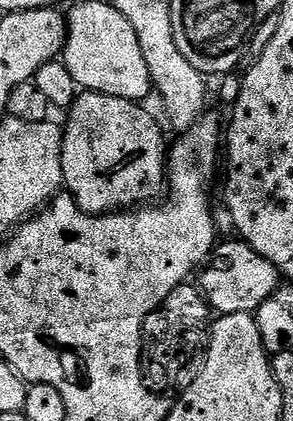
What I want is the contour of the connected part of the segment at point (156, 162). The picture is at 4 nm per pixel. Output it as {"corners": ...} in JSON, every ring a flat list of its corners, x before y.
{"corners":[[82,90,72,107,68,108,69,120,63,123,63,187,72,195,79,209,87,214,107,215,138,205,149,205,166,194,167,142,152,113,143,108,141,103,86,90]]}

